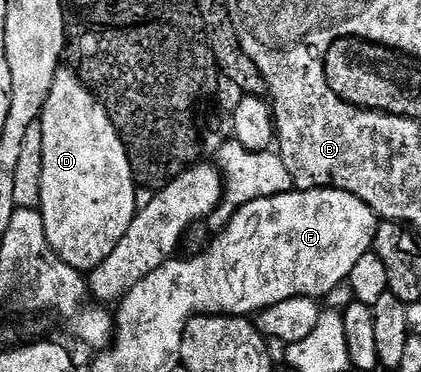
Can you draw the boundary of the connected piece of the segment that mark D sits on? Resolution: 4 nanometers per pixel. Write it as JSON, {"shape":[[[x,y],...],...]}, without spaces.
{"shape":[[[59,70],[52,85],[50,96],[47,103],[43,107],[40,118],[40,126],[42,129],[42,176],[40,177],[40,197],[38,203],[42,212],[42,220],[44,221],[44,229],[48,233],[48,241],[52,245],[52,249],[60,258],[67,261],[78,261],[74,259],[94,259],[92,261],[101,261],[108,258],[109,254],[116,249],[117,243],[130,225],[136,212],[140,207],[140,200],[134,196],[134,187],[136,188],[136,180],[132,173],[132,165],[128,153],[124,149],[122,139],[118,135],[118,131],[114,127],[114,123],[110,120],[110,114],[106,112],[106,107],[99,101],[97,95],[82,82],[82,79],[73,70]]]}

